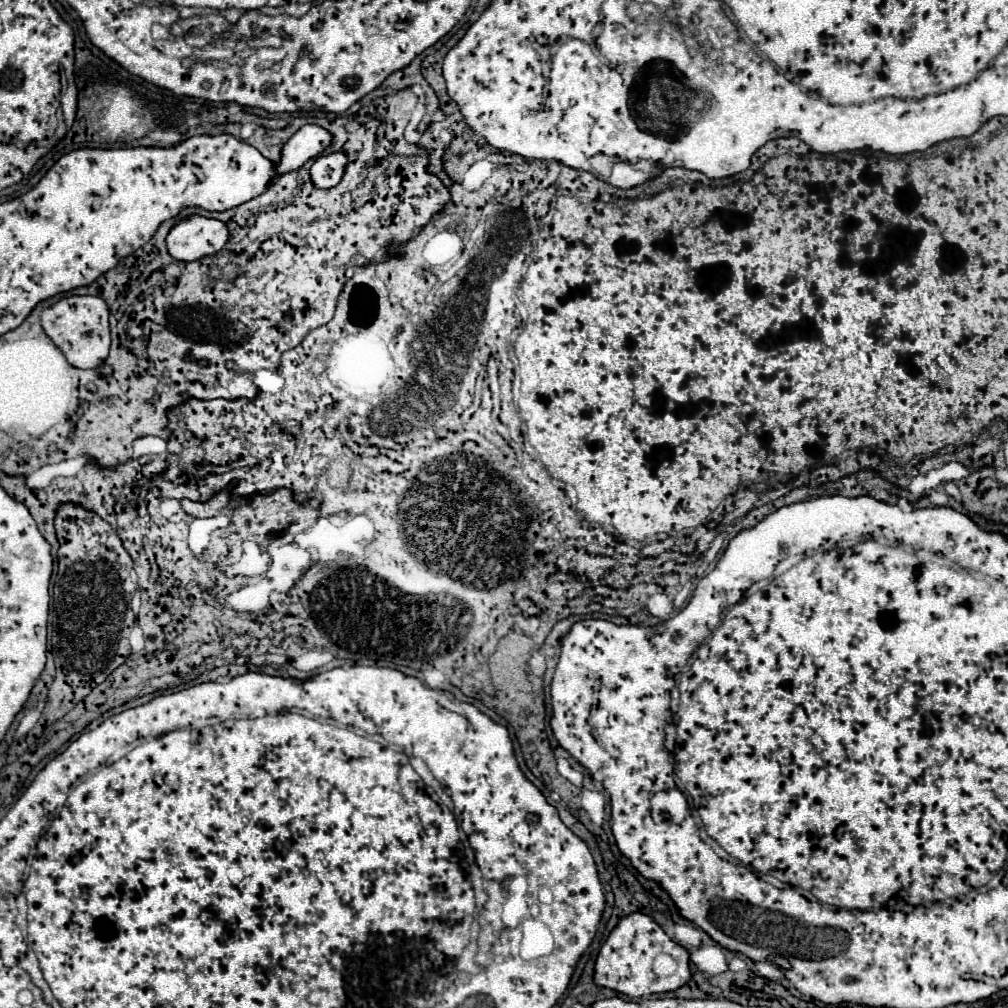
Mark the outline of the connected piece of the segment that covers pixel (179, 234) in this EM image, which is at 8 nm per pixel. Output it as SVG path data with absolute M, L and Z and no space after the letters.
M192 216L176 224L168 238L168 252L176 260L194 262L204 256L216 254L228 242L228 228L220 220Z

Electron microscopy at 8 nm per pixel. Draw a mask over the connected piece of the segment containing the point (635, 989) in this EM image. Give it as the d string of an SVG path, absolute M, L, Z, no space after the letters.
M640 912L624 916L618 922L618 926L610 932L608 940L600 948L594 966L594 982L598 986L612 988L630 998L678 990L690 980L690 976L690 952L684 946L676 944L650 916Z

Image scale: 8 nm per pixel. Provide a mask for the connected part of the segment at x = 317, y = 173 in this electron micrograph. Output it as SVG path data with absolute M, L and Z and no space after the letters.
M342 152L320 156L320 158L316 158L316 162L310 168L312 182L318 188L332 188L342 180L344 166L346 166L346 154L342 154Z

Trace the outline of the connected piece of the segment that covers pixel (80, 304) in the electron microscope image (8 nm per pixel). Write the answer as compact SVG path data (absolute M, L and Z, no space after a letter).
M66 296L60 298L50 308L42 310L40 320L44 332L54 340L54 344L64 352L66 360L76 368L98 368L111 345L110 328L108 328L108 306L98 296Z

